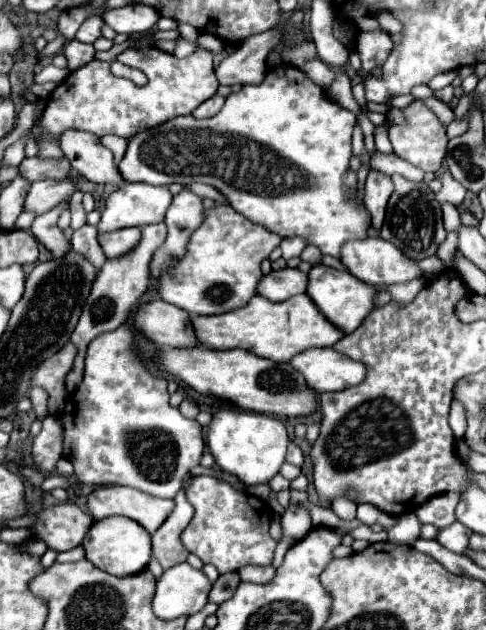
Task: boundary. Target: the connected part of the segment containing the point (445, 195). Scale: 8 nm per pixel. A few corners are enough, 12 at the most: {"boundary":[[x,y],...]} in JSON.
{"boundary":[[449,173],[441,175],[443,189],[437,193],[439,203],[459,207],[467,189]]}

